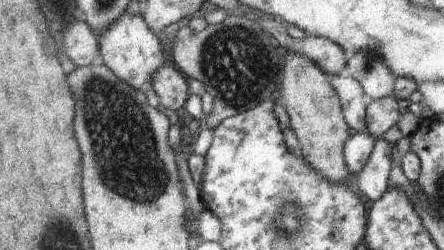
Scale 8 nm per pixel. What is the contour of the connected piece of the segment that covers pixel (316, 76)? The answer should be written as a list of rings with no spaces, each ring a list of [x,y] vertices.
[[[289,50],[284,65],[280,100],[291,117],[291,127],[301,143],[303,158],[319,176],[329,182],[342,184],[348,175],[345,159],[342,159],[342,148],[349,139],[348,127],[342,117],[339,99],[328,83],[328,75],[306,56]]]

